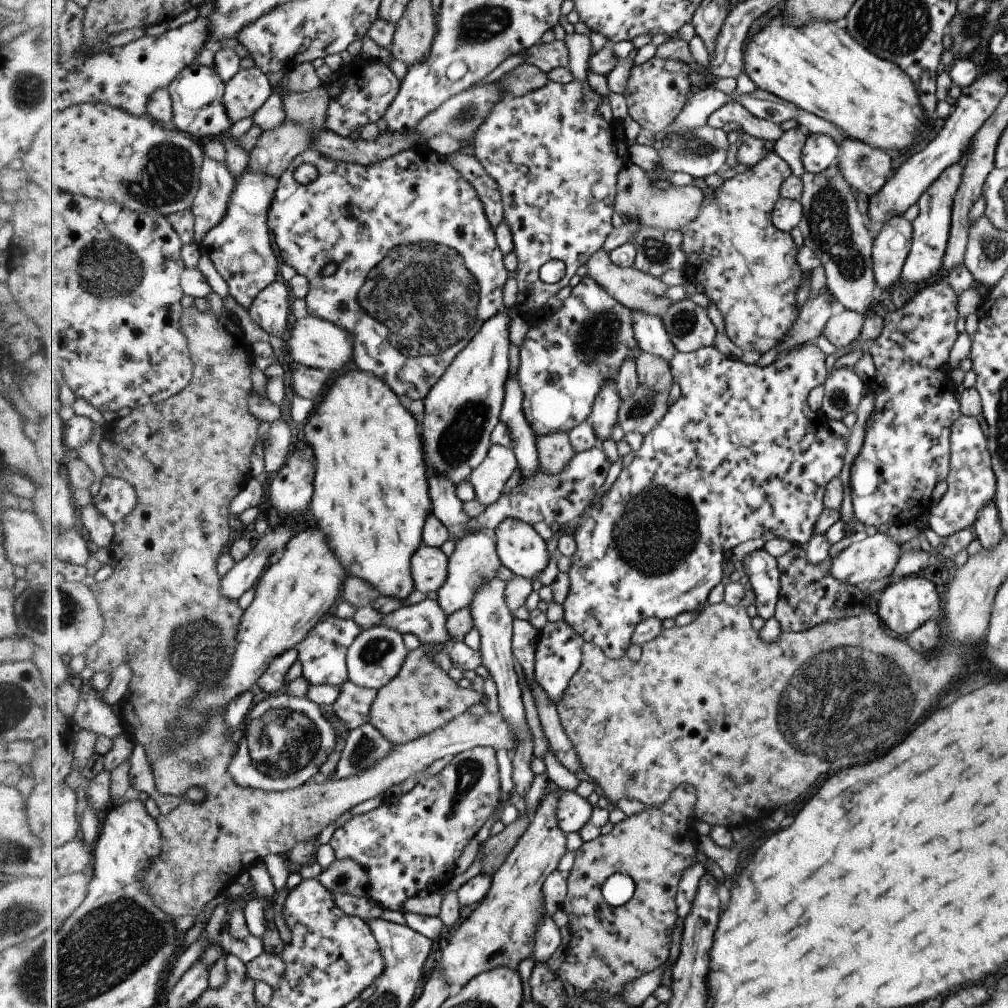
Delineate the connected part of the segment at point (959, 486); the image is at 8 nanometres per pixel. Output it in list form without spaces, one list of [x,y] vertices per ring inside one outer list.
[[[960,414],[957,420],[953,421],[949,433],[949,452],[947,487],[941,498],[937,502],[932,503],[929,508],[927,521],[927,527],[938,537],[946,537],[965,528],[971,529],[977,512],[987,502],[994,502],[993,498],[995,496],[995,477],[992,471],[991,459],[989,458],[990,454],[987,452],[984,432],[981,430],[981,426],[979,426],[975,417]]]

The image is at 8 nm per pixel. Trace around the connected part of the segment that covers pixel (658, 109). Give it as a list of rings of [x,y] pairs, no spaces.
[[[653,57],[645,64],[634,64],[623,92],[629,115],[641,128],[649,129],[655,134],[666,133],[684,111],[694,91],[689,78],[691,72],[689,64],[683,61],[658,57]]]

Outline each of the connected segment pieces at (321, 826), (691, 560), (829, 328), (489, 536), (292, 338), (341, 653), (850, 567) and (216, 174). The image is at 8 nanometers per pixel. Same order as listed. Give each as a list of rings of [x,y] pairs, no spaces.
[[[184,308],[183,315],[184,332],[188,337],[189,350],[192,353],[192,360],[194,362],[194,372],[192,383],[187,388],[184,388],[179,394],[168,398],[165,402],[159,404],[150,404],[141,408],[132,409],[129,415],[118,418],[109,428],[105,429],[103,439],[99,444],[99,452],[101,454],[101,462],[104,465],[104,470],[111,474],[111,476],[123,478],[130,482],[135,488],[137,493],[137,507],[127,516],[123,521],[120,521],[118,525],[115,525],[115,536],[113,538],[112,550],[113,562],[110,562],[110,566],[114,569],[113,574],[105,581],[93,584],[95,589],[94,593],[97,600],[100,601],[101,612],[104,613],[105,619],[105,632],[101,638],[93,644],[91,648],[86,652],[82,658],[82,665],[93,668],[96,673],[98,672],[110,672],[112,675],[119,666],[123,664],[129,664],[131,670],[133,670],[133,678],[125,698],[120,702],[120,718],[125,723],[124,732],[133,738],[133,741],[143,744],[143,748],[147,750],[148,757],[152,764],[156,789],[159,793],[165,795],[178,796],[183,799],[183,796],[187,794],[189,788],[203,788],[207,792],[205,800],[201,804],[195,804],[191,800],[182,800],[181,804],[175,807],[171,812],[166,815],[161,815],[157,822],[160,824],[161,832],[163,834],[163,846],[161,848],[161,854],[159,858],[151,864],[151,868],[147,868],[147,874],[145,878],[141,878],[141,884],[145,892],[149,892],[153,897],[153,900],[157,902],[157,906],[165,912],[169,912],[171,916],[179,918],[179,916],[191,916],[194,920],[201,914],[205,905],[213,898],[217,898],[218,895],[223,896],[225,889],[232,882],[242,881],[246,878],[250,869],[264,862],[264,858],[269,855],[283,854],[287,855],[291,852],[297,844],[303,844],[303,842],[315,839],[329,824],[333,824],[342,815],[345,814],[351,808],[355,808],[357,804],[365,802],[367,798],[375,798],[395,786],[395,784],[401,784],[405,782],[407,778],[411,776],[418,776],[423,774],[429,766],[433,766],[433,762],[444,759],[445,757],[452,758],[461,754],[463,751],[477,748],[477,747],[493,747],[497,750],[506,750],[508,754],[520,743],[520,737],[517,736],[517,730],[512,728],[512,725],[505,720],[503,714],[500,711],[497,713],[487,713],[482,716],[474,716],[471,712],[466,712],[461,716],[458,716],[455,720],[447,726],[422,736],[420,739],[408,742],[407,744],[394,745],[393,750],[377,760],[377,764],[369,766],[365,772],[357,774],[357,776],[351,776],[351,778],[344,778],[339,780],[336,778],[328,777],[321,784],[304,784],[299,788],[294,788],[286,791],[265,791],[265,790],[253,790],[253,788],[243,788],[241,784],[237,784],[237,780],[233,778],[233,774],[229,772],[229,766],[231,766],[234,755],[236,754],[235,744],[231,740],[233,732],[229,732],[228,718],[226,717],[225,710],[215,712],[209,722],[205,722],[203,726],[199,726],[197,730],[193,730],[187,738],[185,744],[181,744],[179,748],[171,750],[169,748],[169,736],[173,736],[173,732],[177,728],[185,728],[185,724],[181,724],[177,718],[185,712],[185,708],[189,706],[189,703],[197,692],[211,688],[215,686],[226,672],[230,672],[231,666],[233,666],[233,657],[237,648],[237,633],[240,628],[241,620],[244,619],[246,610],[241,609],[241,606],[237,604],[235,600],[229,600],[221,594],[221,578],[219,578],[218,572],[218,560],[220,559],[221,552],[225,548],[225,544],[229,542],[229,536],[231,536],[231,528],[229,528],[229,508],[233,504],[233,500],[241,494],[245,484],[252,477],[251,474],[251,454],[257,446],[257,440],[259,440],[259,426],[261,426],[261,420],[257,416],[253,416],[249,412],[249,396],[253,394],[253,380],[251,380],[251,372],[253,372],[253,364],[255,362],[255,354],[252,349],[252,344],[247,341],[245,334],[241,329],[238,322],[235,322],[232,317],[229,317],[225,311],[221,316],[215,316],[212,311],[208,313],[198,312],[196,310]]]
[[[807,342],[795,346],[777,362],[767,367],[756,364],[748,365],[740,360],[731,360],[719,352],[716,347],[705,347],[692,353],[677,353],[671,361],[674,381],[680,387],[681,394],[676,403],[670,406],[669,412],[663,418],[663,422],[649,434],[644,435],[641,448],[636,452],[634,459],[627,468],[624,468],[617,482],[609,489],[607,494],[601,496],[599,502],[585,511],[579,519],[579,528],[573,533],[578,544],[578,549],[572,556],[571,570],[568,572],[571,578],[571,588],[567,600],[563,606],[565,621],[571,625],[587,643],[595,643],[604,649],[609,657],[619,660],[627,654],[632,644],[633,634],[637,625],[649,617],[657,617],[659,620],[676,618],[686,612],[698,612],[704,610],[709,600],[711,590],[721,584],[725,576],[727,560],[731,560],[734,548],[749,540],[770,540],[780,538],[789,540],[791,544],[806,546],[813,536],[815,522],[824,509],[821,504],[825,484],[836,478],[843,466],[843,456],[847,450],[847,441],[833,438],[827,420],[821,410],[813,412],[809,408],[809,390],[824,383],[828,373],[825,369],[826,355],[815,345],[815,342]]]
[[[838,308],[829,317],[820,334],[838,348],[843,348],[853,340],[859,339],[863,322],[863,315],[849,309]]]
[[[476,531],[456,542],[455,549],[449,557],[449,578],[437,592],[438,603],[447,616],[470,607],[477,592],[485,586],[485,580],[493,580],[501,566],[504,564],[501,562],[497,550],[497,539],[493,533]]]
[[[309,314],[302,319],[295,320],[293,332],[290,332],[289,340],[286,341],[286,350],[292,362],[326,372],[341,372],[353,360],[353,346],[355,346],[355,338],[351,332],[339,328],[329,320]]]
[[[337,615],[322,620],[305,638],[299,648],[302,674],[310,686],[337,685],[342,686],[349,681],[347,655],[349,648],[363,630],[351,619],[343,619]]]
[[[883,532],[861,538],[830,558],[831,574],[853,586],[887,578],[897,560],[899,544]]]
[[[205,156],[205,164],[202,164],[201,188],[192,206],[197,243],[204,241],[206,234],[225,220],[235,185],[236,180],[229,172],[226,161],[217,162]]]

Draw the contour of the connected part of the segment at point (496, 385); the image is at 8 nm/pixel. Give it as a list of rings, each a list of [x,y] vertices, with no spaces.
[[[505,307],[503,312],[499,312],[497,316],[493,316],[484,324],[479,334],[469,342],[469,346],[453,360],[445,376],[432,388],[428,398],[424,401],[426,412],[420,422],[420,426],[423,426],[423,432],[420,432],[420,435],[424,441],[426,464],[435,474],[447,476],[455,486],[463,484],[465,480],[470,480],[473,472],[488,458],[493,444],[493,431],[502,421],[502,408],[508,386],[509,368],[511,368],[509,354],[511,354],[512,342],[509,338],[509,328],[513,320],[511,320],[509,310],[509,307]]]

